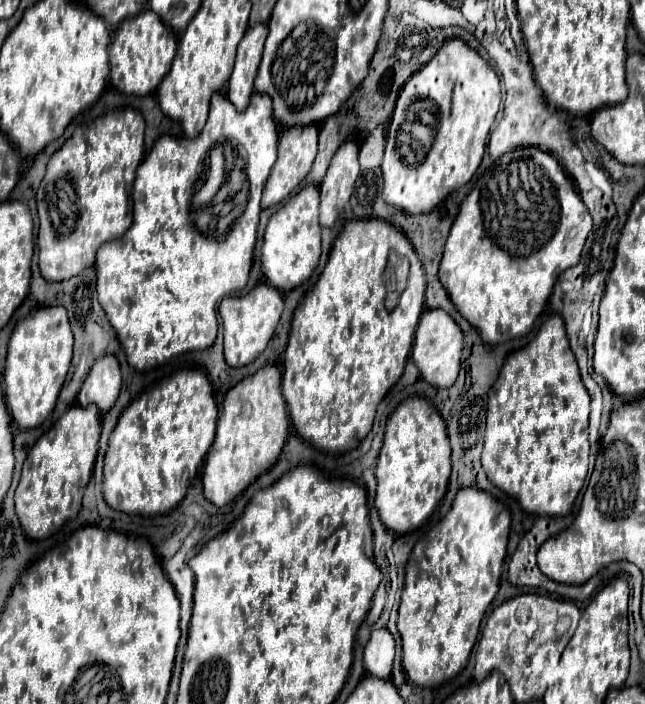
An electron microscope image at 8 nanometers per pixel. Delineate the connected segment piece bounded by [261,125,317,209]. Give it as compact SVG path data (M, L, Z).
M309 125L309 127L293 127L281 133L279 139L279 157L277 163L273 165L273 171L269 175L269 181L265 185L265 193L263 193L263 209L265 207L273 207L281 201L285 201L289 197L289 193L299 187L299 183L307 177L307 173L311 171L313 159L317 155L317 127Z

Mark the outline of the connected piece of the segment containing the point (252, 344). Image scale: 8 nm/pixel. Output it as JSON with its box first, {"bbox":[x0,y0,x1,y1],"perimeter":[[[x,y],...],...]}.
{"bbox":[219,283,283,367],"perimeter":[[[261,283],[251,289],[243,297],[223,299],[219,305],[219,315],[223,319],[223,335],[225,335],[225,361],[229,367],[245,367],[251,365],[271,341],[275,327],[283,313],[283,293],[277,289],[269,289],[269,285]]]}

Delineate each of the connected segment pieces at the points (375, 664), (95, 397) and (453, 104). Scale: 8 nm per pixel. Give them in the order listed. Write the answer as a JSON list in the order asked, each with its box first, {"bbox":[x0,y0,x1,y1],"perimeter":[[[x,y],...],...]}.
[{"bbox":[363,629,395,679],"perimeter":[[[375,629],[365,645],[363,663],[369,675],[389,679],[395,657],[395,639],[387,629]]]},{"bbox":[77,355,121,413],"perimeter":[[[105,355],[101,357],[101,361],[95,361],[95,365],[91,367],[77,395],[77,403],[81,407],[87,407],[93,403],[101,409],[101,413],[107,413],[115,405],[119,397],[119,389],[121,389],[119,363],[113,355]]]},{"bbox":[381,39,501,215],"perimeter":[[[459,39],[445,41],[445,45],[437,51],[437,57],[433,57],[433,61],[429,61],[429,65],[421,69],[421,73],[415,73],[405,83],[405,89],[397,99],[397,109],[393,111],[393,117],[387,125],[385,159],[381,165],[385,179],[383,199],[403,213],[421,215],[433,211],[439,203],[445,201],[445,197],[451,191],[465,185],[473,177],[483,159],[487,135],[499,111],[499,103],[501,103],[501,83],[491,65],[463,41]]]}]

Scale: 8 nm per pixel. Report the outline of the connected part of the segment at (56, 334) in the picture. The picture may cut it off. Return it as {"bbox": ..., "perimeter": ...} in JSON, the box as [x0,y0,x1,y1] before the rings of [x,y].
{"bbox":[5,307,73,429],"perimeter":[[[49,307],[35,309],[17,323],[5,363],[5,399],[13,421],[19,429],[35,429],[55,409],[59,391],[67,377],[73,351],[73,333],[67,319],[67,309]]]}

